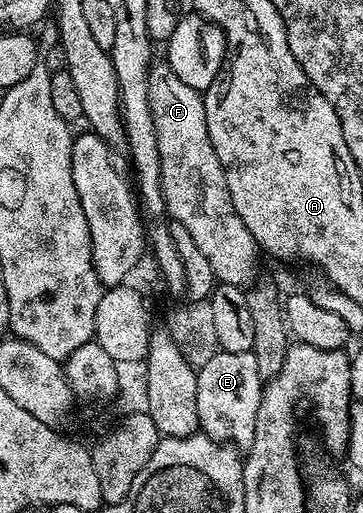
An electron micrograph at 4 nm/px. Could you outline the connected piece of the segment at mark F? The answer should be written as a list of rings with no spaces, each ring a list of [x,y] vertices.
[[[160,61],[148,73],[148,93],[150,109],[154,117],[154,129],[158,137],[158,157],[162,167],[162,197],[166,201],[168,215],[175,222],[186,225],[190,237],[198,245],[198,250],[210,261],[210,269],[214,269],[217,281],[226,285],[244,289],[256,280],[256,255],[258,248],[250,229],[238,217],[234,205],[230,201],[230,185],[226,185],[226,173],[222,169],[222,161],[218,161],[218,153],[214,153],[214,145],[206,129],[206,109],[204,96],[199,91],[190,89],[186,81],[178,78],[178,73],[168,67],[167,62]]]

